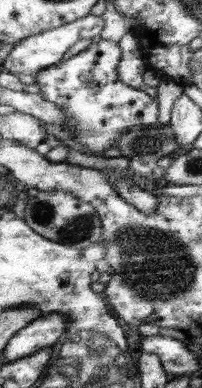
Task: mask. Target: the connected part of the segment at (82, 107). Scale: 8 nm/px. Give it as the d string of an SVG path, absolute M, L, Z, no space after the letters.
M102 38L98 44L35 74L41 96L54 102L66 112L66 122L60 124L69 130L71 138L88 146L91 152L115 146L116 140L132 126L157 122L157 102L141 92L123 84L117 76L121 58L119 44Z

